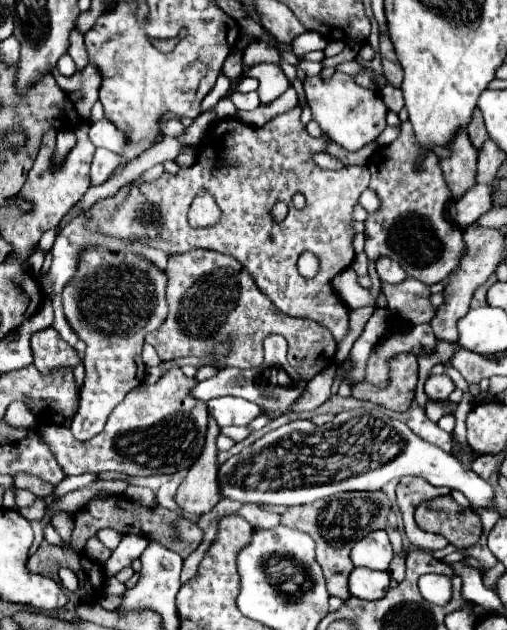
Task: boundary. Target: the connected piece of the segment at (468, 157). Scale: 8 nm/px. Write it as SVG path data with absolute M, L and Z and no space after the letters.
M460 129L452 137L448 149L450 149L450 157L440 159L440 167L444 171L444 177L452 195L460 197L466 189L470 189L470 185L476 183L474 177L476 177L478 151L470 143L466 129Z

